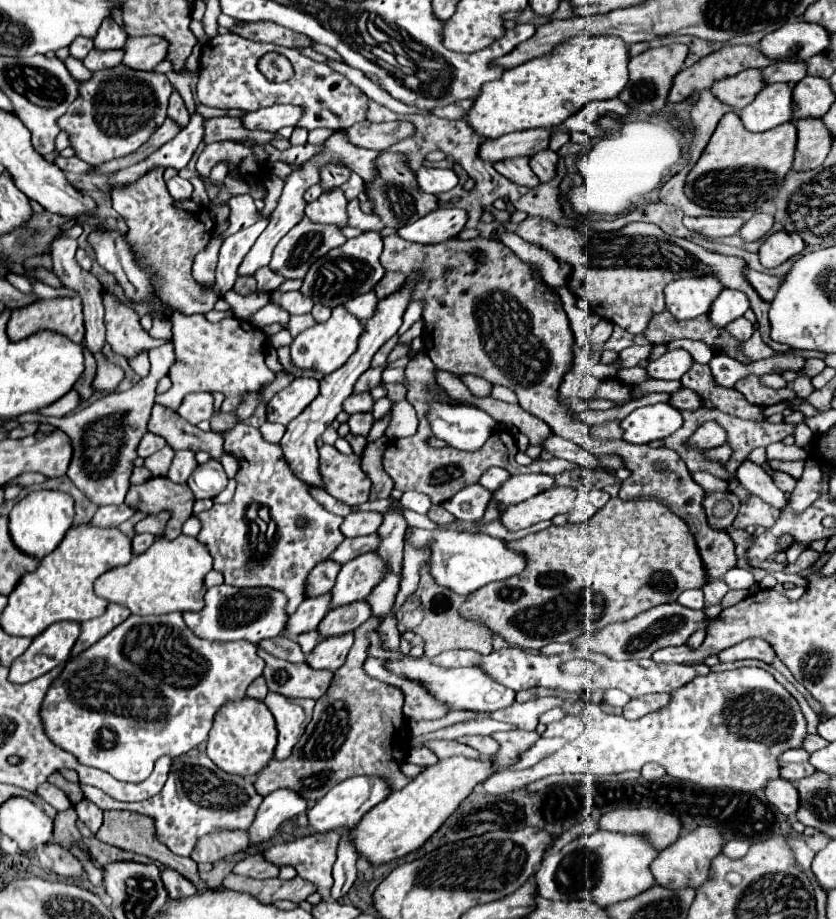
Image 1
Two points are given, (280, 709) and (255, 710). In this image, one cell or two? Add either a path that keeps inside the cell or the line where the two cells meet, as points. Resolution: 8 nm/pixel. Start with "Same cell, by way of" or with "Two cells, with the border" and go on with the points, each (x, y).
Two cells, with the border (263, 700), (263, 703), (265, 703), (267, 709), (269, 709), (274, 717), (275, 727), (278, 731), (274, 758)

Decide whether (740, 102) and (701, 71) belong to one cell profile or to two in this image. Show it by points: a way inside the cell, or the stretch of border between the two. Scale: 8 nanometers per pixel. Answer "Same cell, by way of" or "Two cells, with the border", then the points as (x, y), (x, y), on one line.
Two cells, with the border (711, 90), (711, 87), (717, 81), (737, 76), (741, 71), (752, 68), (762, 70)

